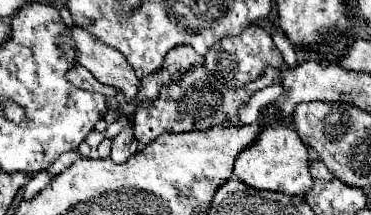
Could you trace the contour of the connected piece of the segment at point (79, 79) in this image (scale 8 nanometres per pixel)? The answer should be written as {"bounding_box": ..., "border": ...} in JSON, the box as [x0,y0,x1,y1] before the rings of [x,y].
{"bounding_box":[66,65,117,97],"border":[[[81,65],[73,67],[66,77],[73,83],[73,85],[75,85],[75,87],[79,87],[79,89],[85,89],[85,91],[97,91],[97,93],[103,93],[105,97],[115,97],[115,95],[117,95],[115,89],[111,89],[111,87],[99,83],[99,81],[97,81],[85,67],[81,67]]]}

